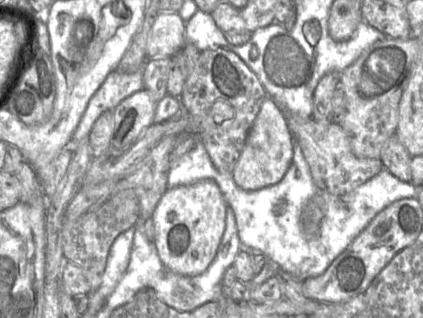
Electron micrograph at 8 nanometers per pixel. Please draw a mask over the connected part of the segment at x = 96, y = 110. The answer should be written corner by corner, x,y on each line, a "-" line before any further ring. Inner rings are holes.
143,67
132,73
126,73
119,70
111,72
100,88
90,99
87,108
75,130
71,142
64,148
74,152
75,144
88,138
96,120
106,111
113,111
123,100
134,93
144,89

